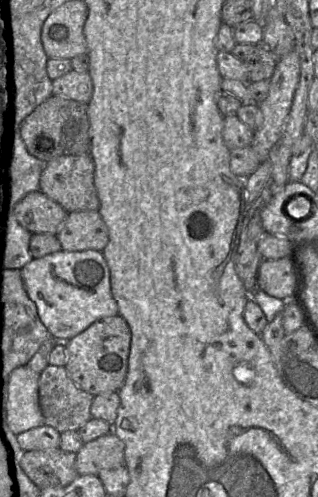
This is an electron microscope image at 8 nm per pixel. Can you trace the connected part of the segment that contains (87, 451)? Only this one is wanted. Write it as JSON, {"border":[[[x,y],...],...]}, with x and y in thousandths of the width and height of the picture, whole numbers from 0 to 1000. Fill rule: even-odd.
{"border":[[[352,867],[264,891],[239,911],[248,956],[305,956],[321,946],[387,938],[393,893]]]}

